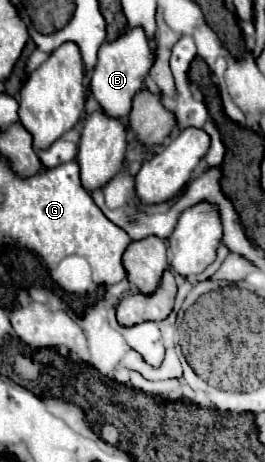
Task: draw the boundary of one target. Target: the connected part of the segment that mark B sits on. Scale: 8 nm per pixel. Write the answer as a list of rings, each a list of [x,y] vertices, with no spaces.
[[[142,26],[128,28],[126,34],[116,38],[114,42],[104,42],[98,52],[98,62],[94,66],[90,88],[94,98],[100,102],[102,110],[112,118],[124,118],[132,110],[132,98],[144,86],[144,78],[148,76],[152,64],[156,60],[154,40],[144,32]]]

